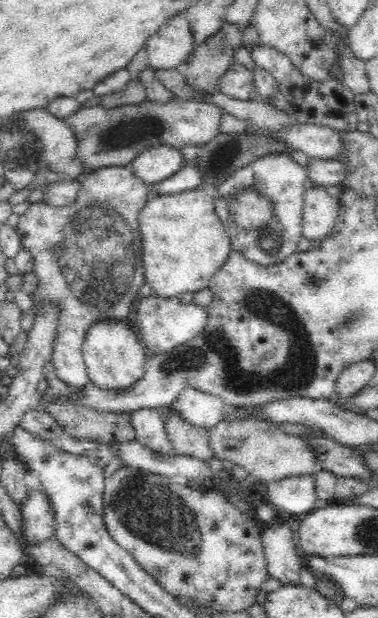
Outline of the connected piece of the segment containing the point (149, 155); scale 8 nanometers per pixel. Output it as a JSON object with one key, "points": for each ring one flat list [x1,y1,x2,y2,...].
{"points":[[159,145,142,151,130,165,134,168,134,175,146,183,155,184,172,177,186,163,180,148]]}

